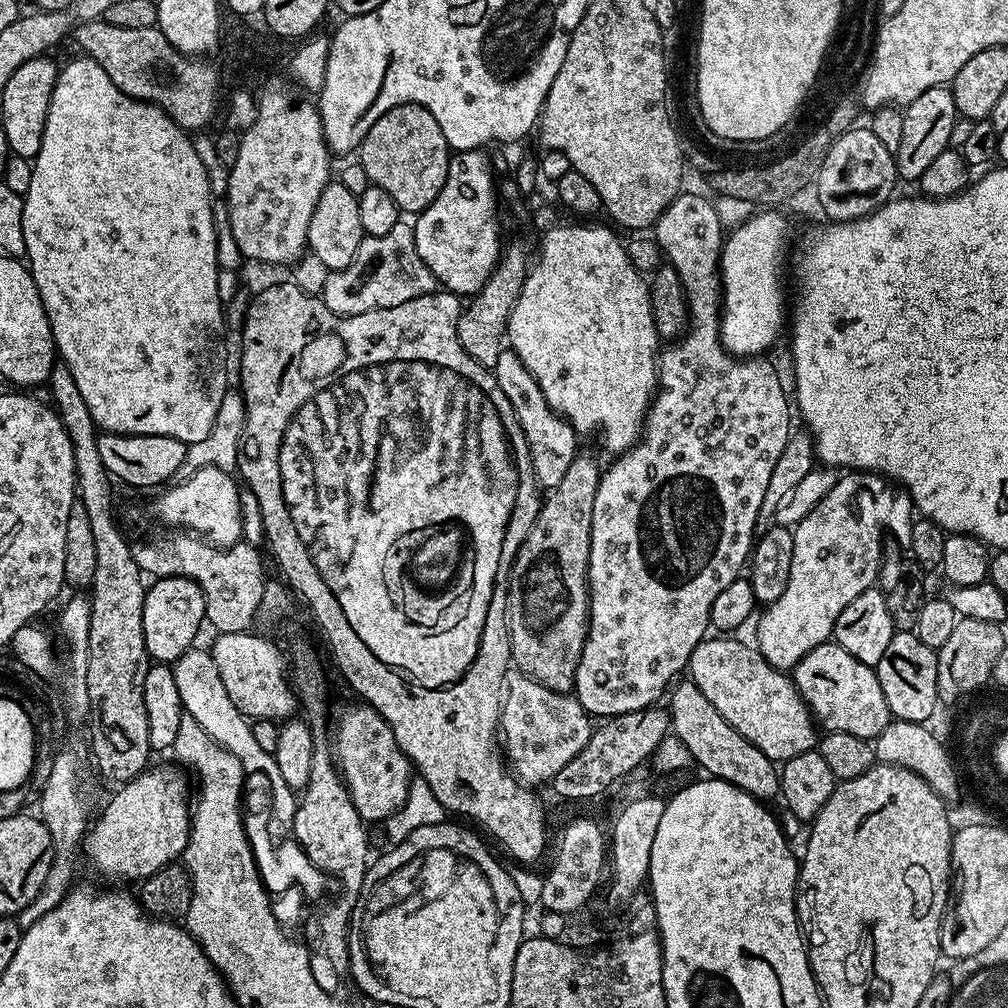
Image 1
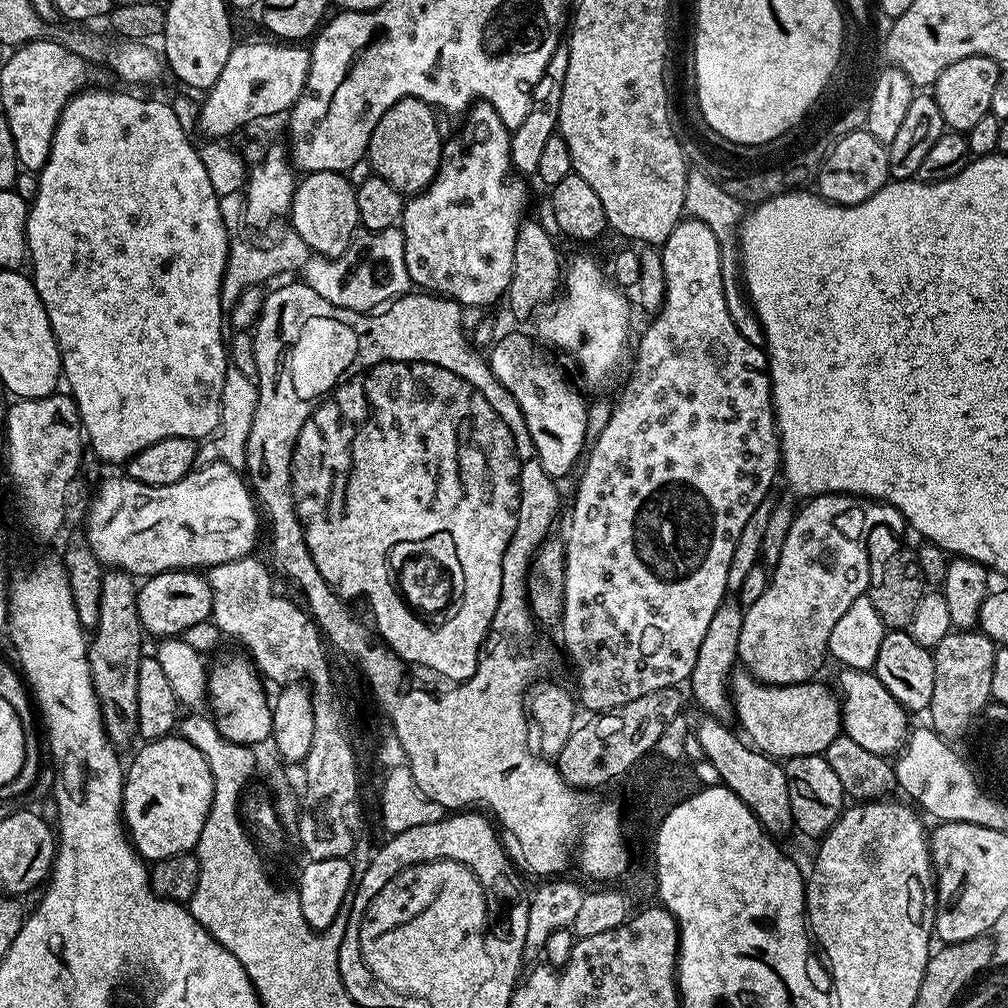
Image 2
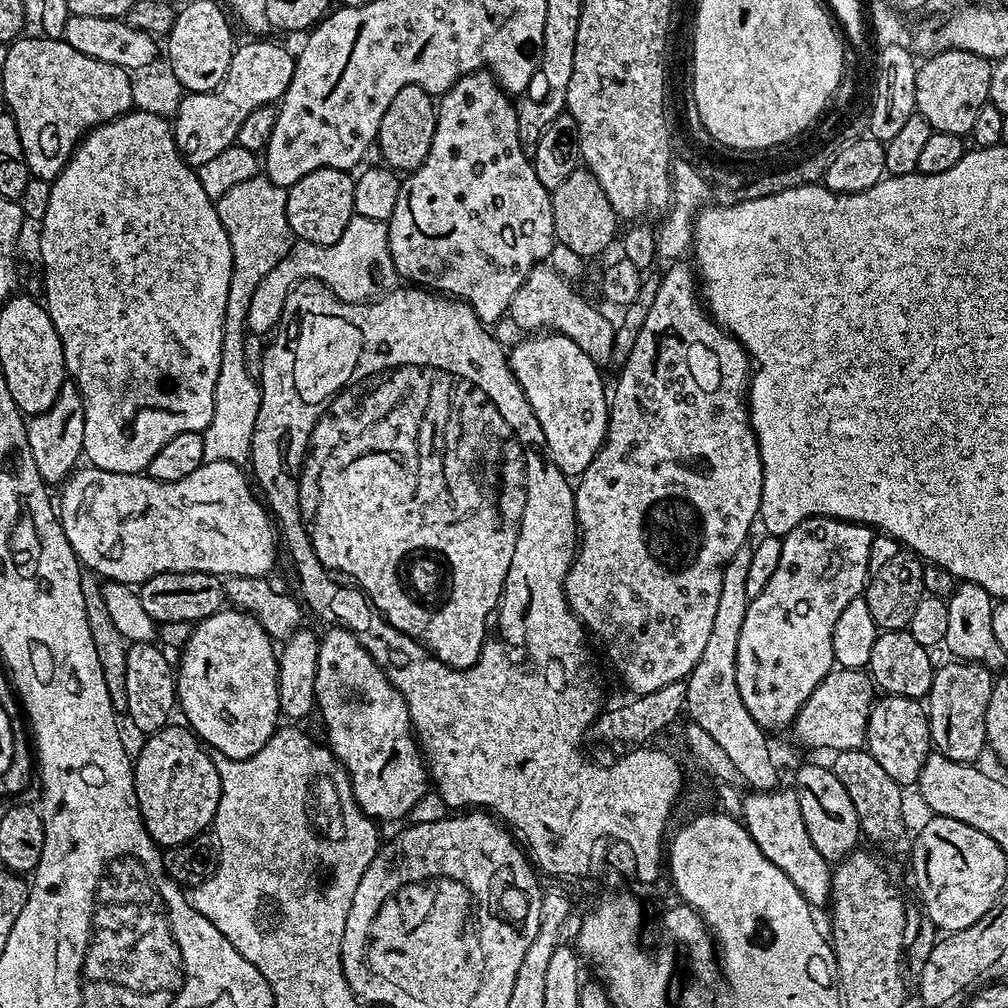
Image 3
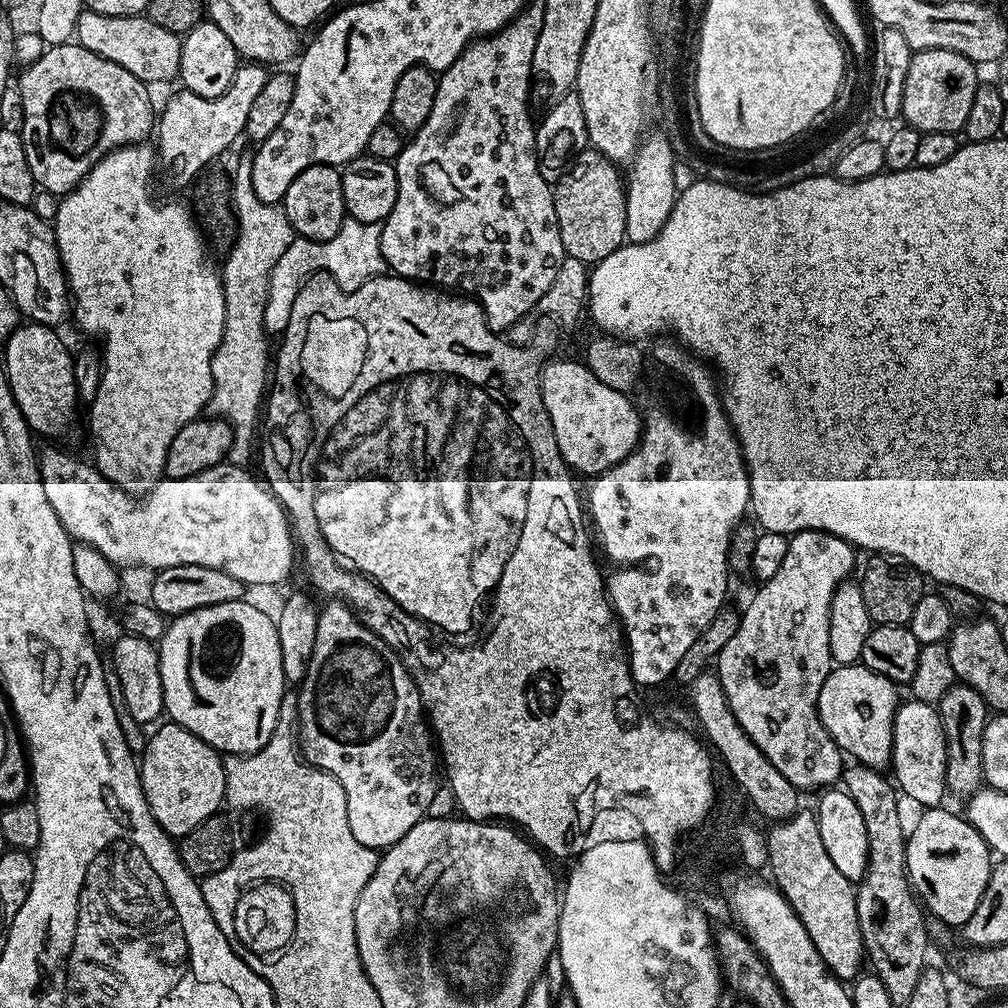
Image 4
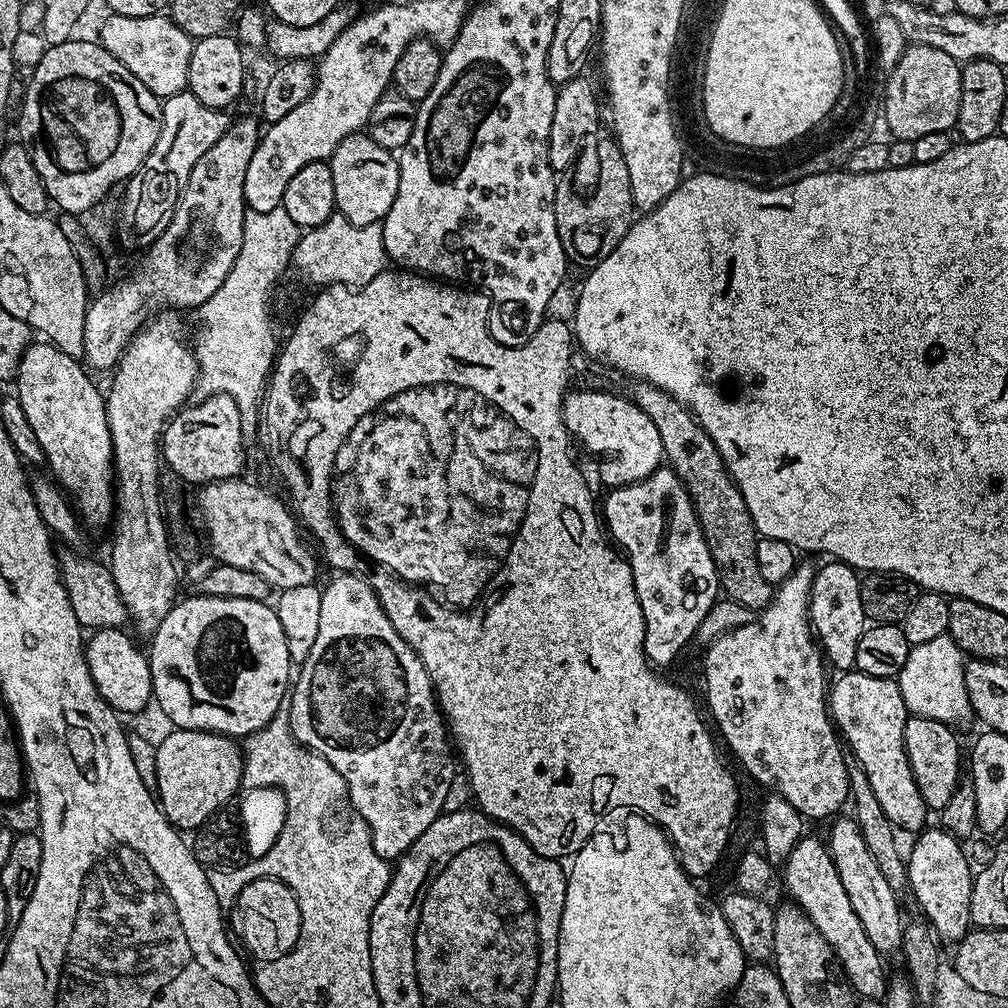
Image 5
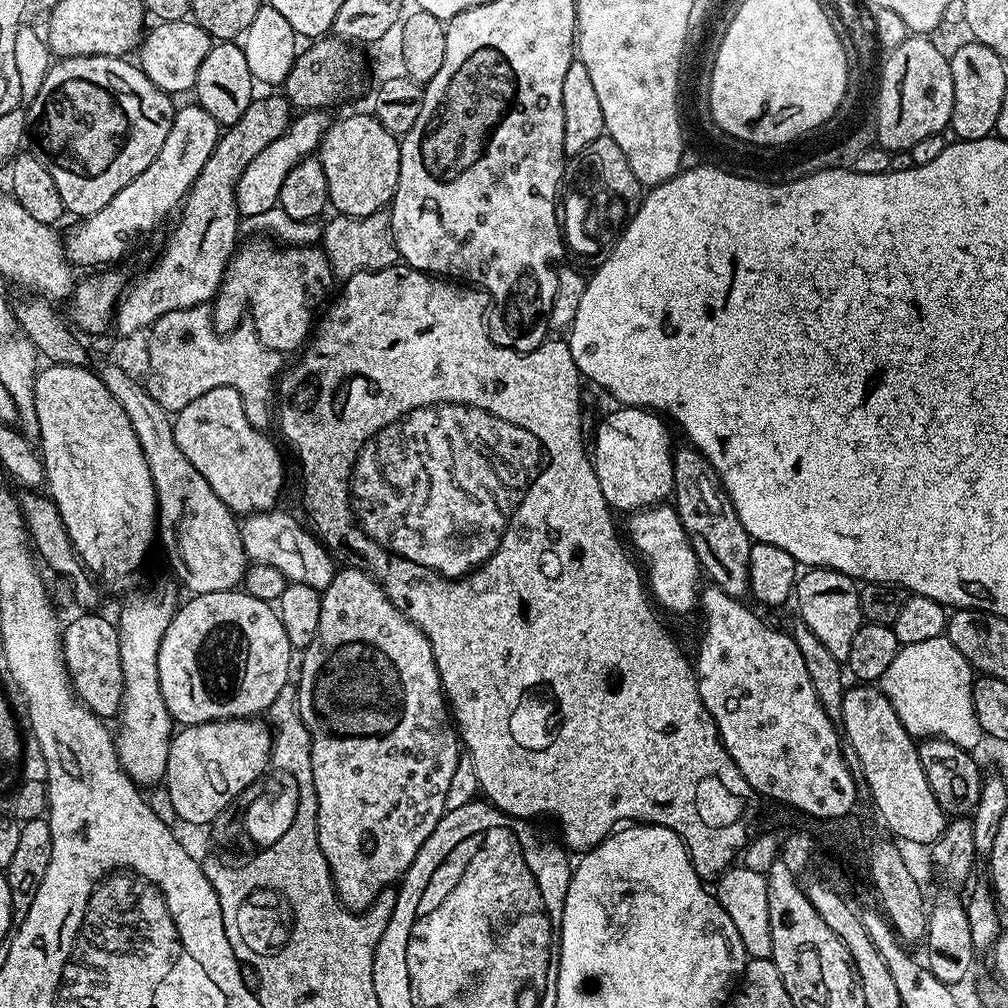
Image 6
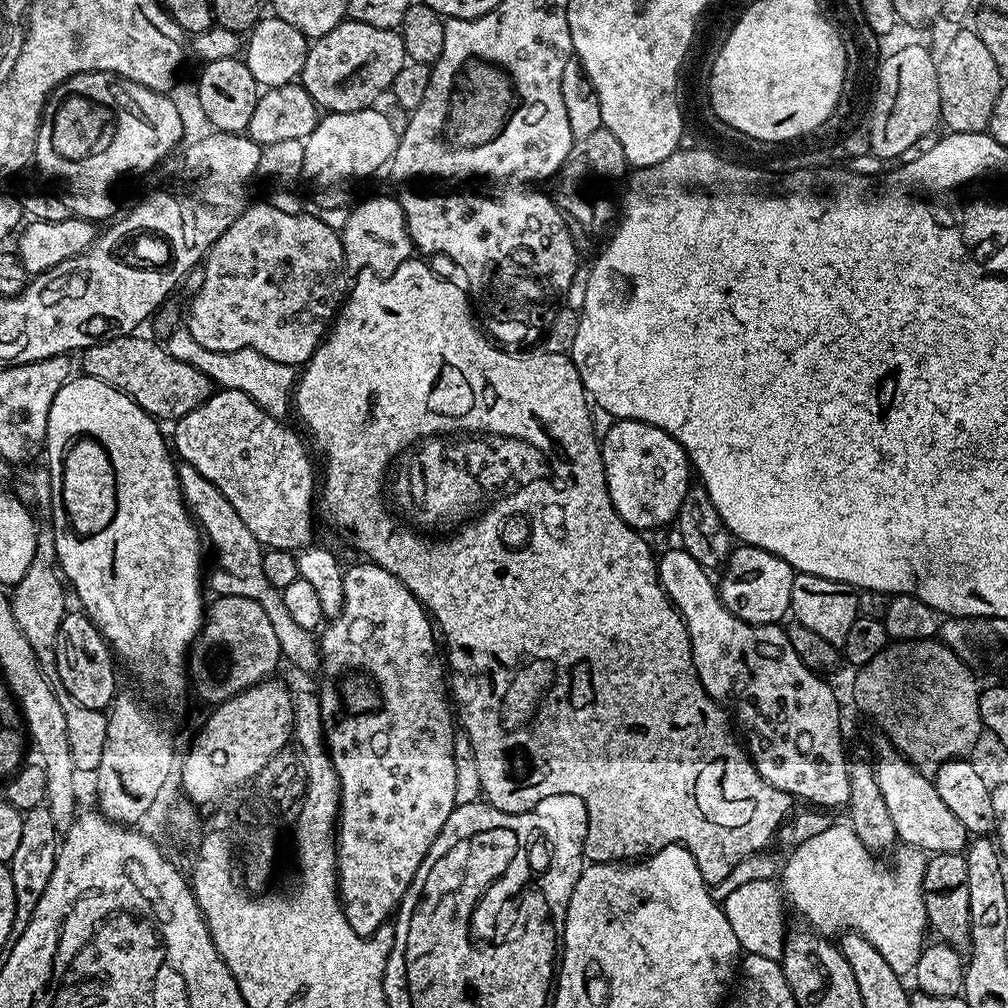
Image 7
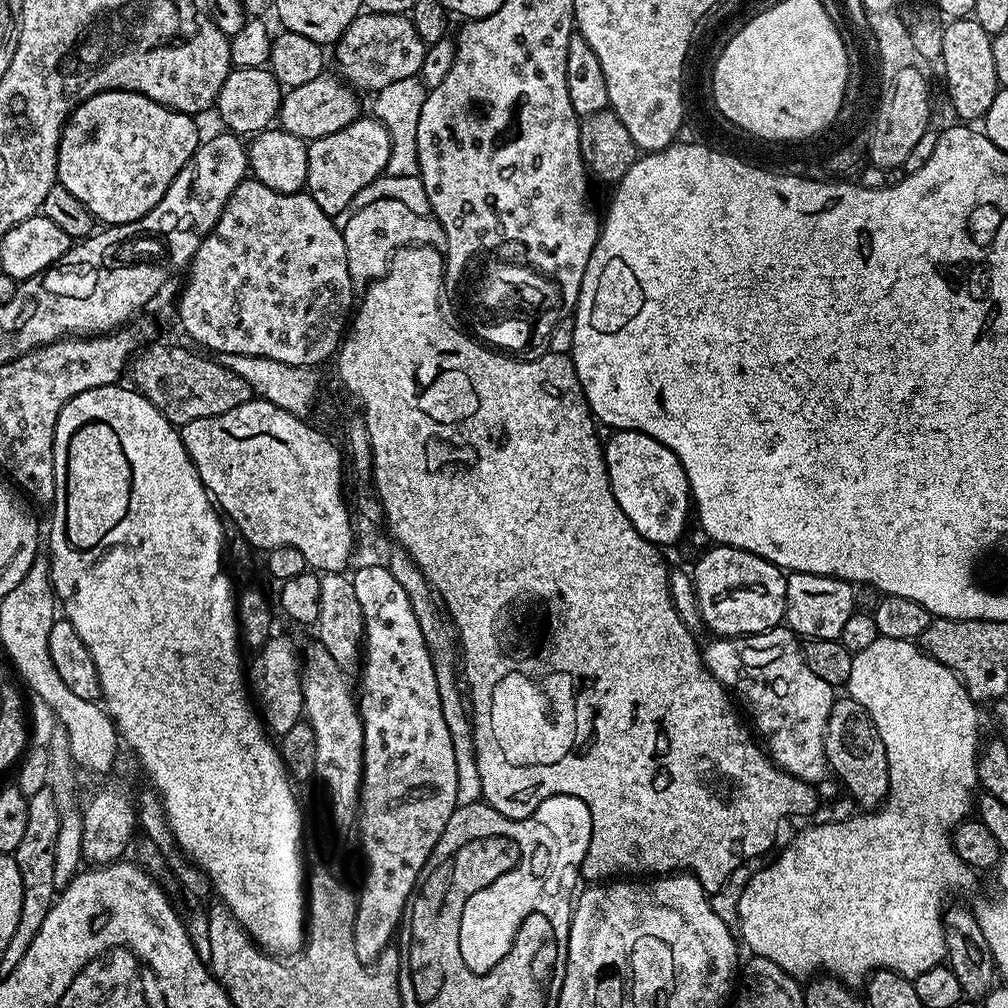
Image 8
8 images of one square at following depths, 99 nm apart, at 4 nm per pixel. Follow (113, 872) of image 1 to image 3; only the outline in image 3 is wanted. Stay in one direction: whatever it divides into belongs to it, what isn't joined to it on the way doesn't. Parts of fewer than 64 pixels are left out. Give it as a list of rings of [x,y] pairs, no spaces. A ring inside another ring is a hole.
[[[176,722],[169,723],[167,728],[159,728],[157,732],[151,733],[147,737],[148,740],[140,748],[140,753],[135,753],[134,756],[134,767],[132,769],[132,777],[134,778],[134,786],[136,787],[136,797],[138,798],[138,806],[140,807],[140,817],[144,819],[144,825],[146,830],[150,834],[150,838],[158,846],[169,848],[175,844],[181,844],[187,840],[197,839],[201,835],[200,832],[204,827],[211,825],[216,819],[216,811],[218,810],[220,784],[218,770],[215,769],[215,764],[212,761],[209,749],[205,747],[203,743],[198,739],[195,732],[189,730],[187,727],[181,726],[179,728]]]

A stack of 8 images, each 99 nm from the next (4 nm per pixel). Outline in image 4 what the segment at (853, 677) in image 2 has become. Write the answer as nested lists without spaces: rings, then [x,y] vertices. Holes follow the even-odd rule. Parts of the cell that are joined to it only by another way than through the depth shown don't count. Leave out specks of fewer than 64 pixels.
[[[908,698],[896,709],[892,735],[892,763],[894,784],[901,793],[910,795],[926,809],[945,803],[948,792],[946,782],[946,734],[942,730],[939,707],[927,700]]]

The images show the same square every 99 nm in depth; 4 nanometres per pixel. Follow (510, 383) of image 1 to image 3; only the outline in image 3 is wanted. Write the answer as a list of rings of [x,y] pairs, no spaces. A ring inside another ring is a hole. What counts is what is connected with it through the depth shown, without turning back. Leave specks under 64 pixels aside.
[[[536,334],[531,338],[533,340],[524,340],[510,348],[508,365],[512,367],[512,373],[518,378],[538,418],[538,426],[542,426],[547,459],[552,460],[564,476],[578,478],[586,470],[586,466],[590,466],[590,462],[604,445],[608,433],[610,396],[606,388],[604,392],[604,380],[600,377],[601,369],[570,337],[559,334]]]

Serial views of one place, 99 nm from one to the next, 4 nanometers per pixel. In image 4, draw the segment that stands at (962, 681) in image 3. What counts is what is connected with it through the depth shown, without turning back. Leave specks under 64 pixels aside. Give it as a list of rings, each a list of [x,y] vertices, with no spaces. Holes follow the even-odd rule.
[[[953,683],[952,689],[938,702],[942,730],[946,734],[946,782],[948,792],[961,802],[985,787],[982,770],[982,734],[990,719],[988,703],[968,684]]]

